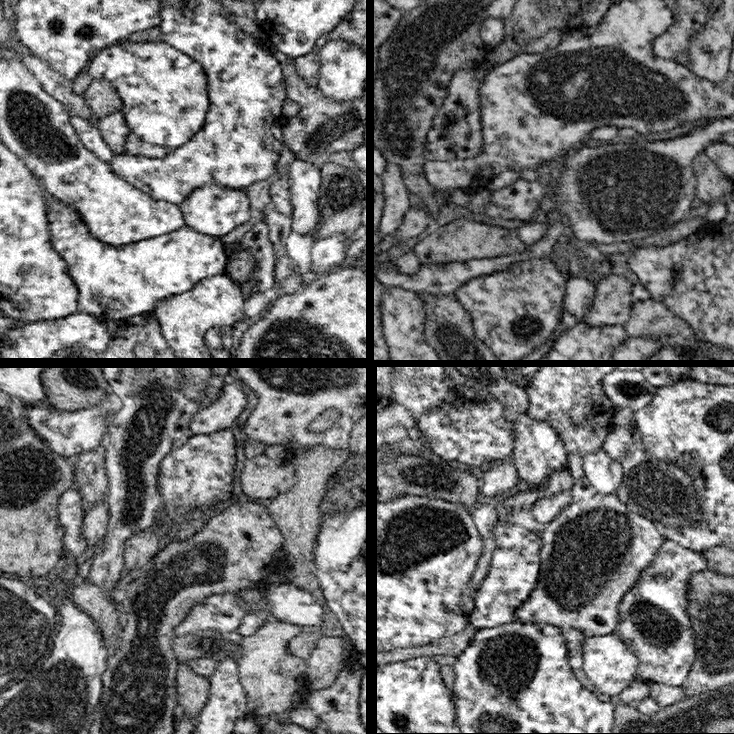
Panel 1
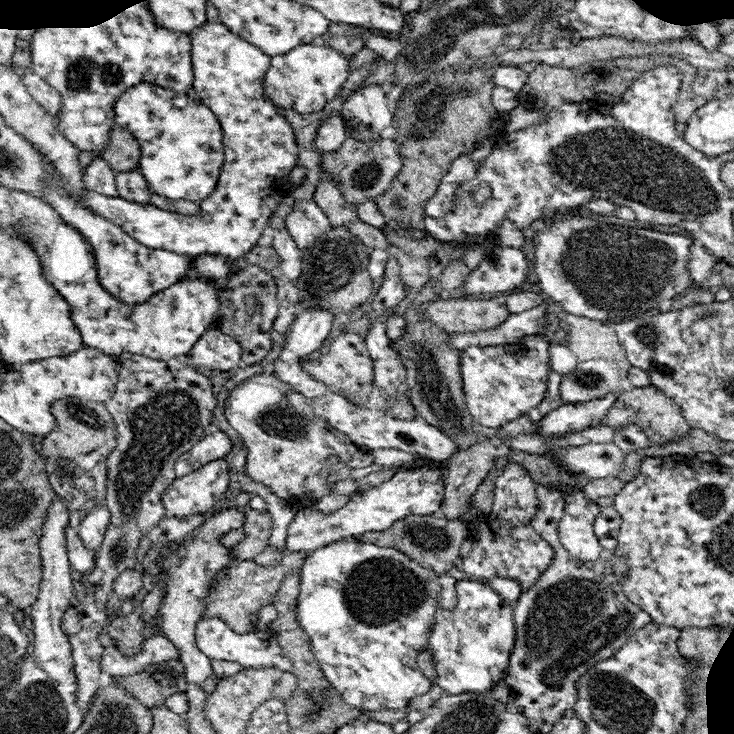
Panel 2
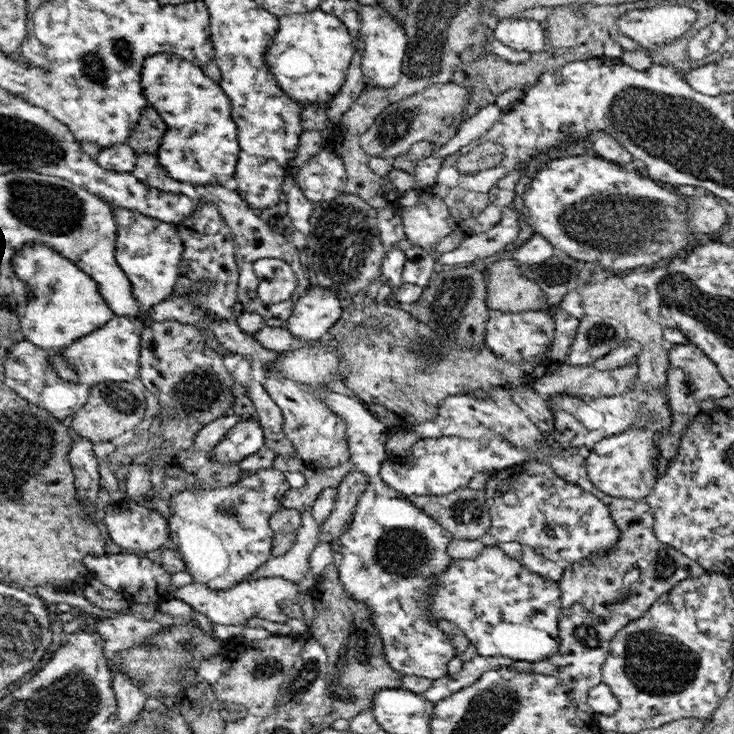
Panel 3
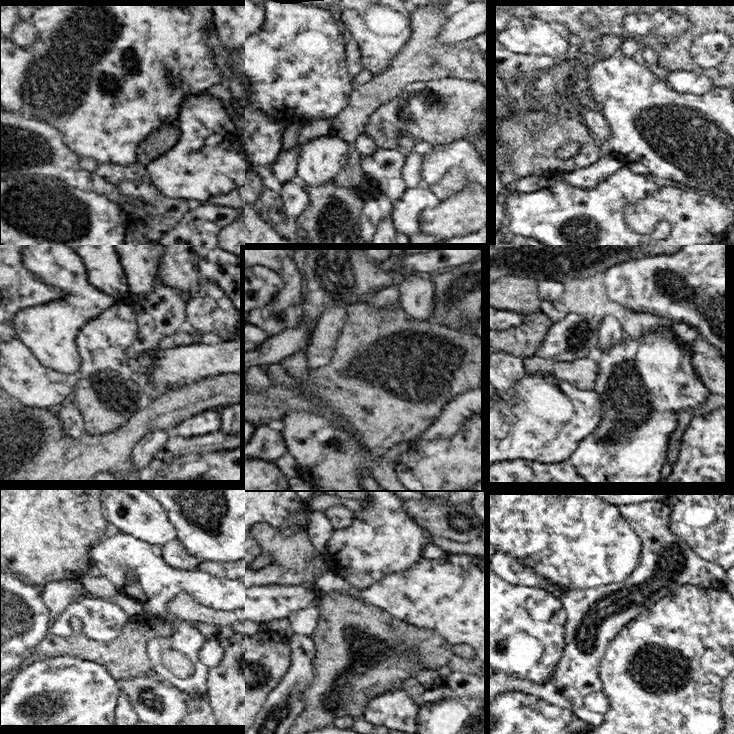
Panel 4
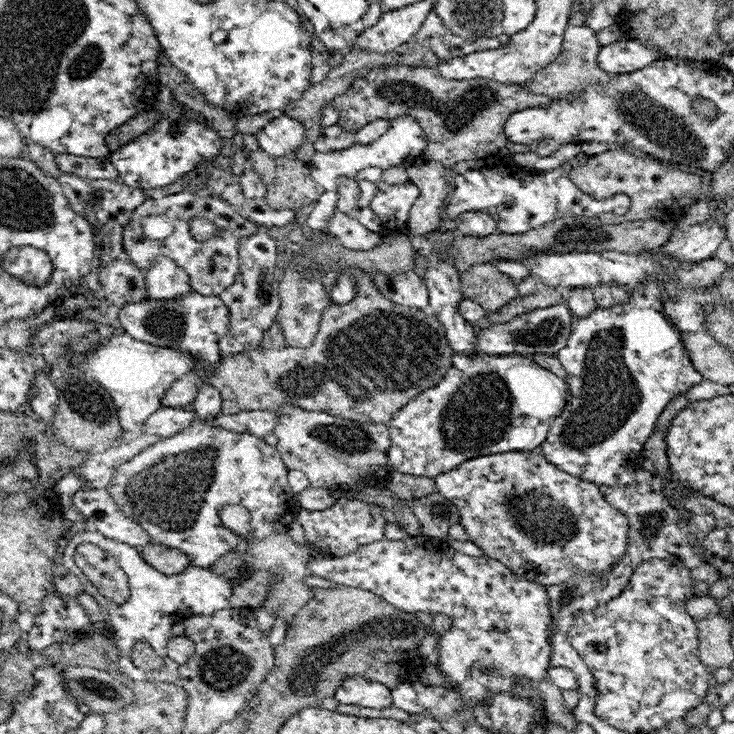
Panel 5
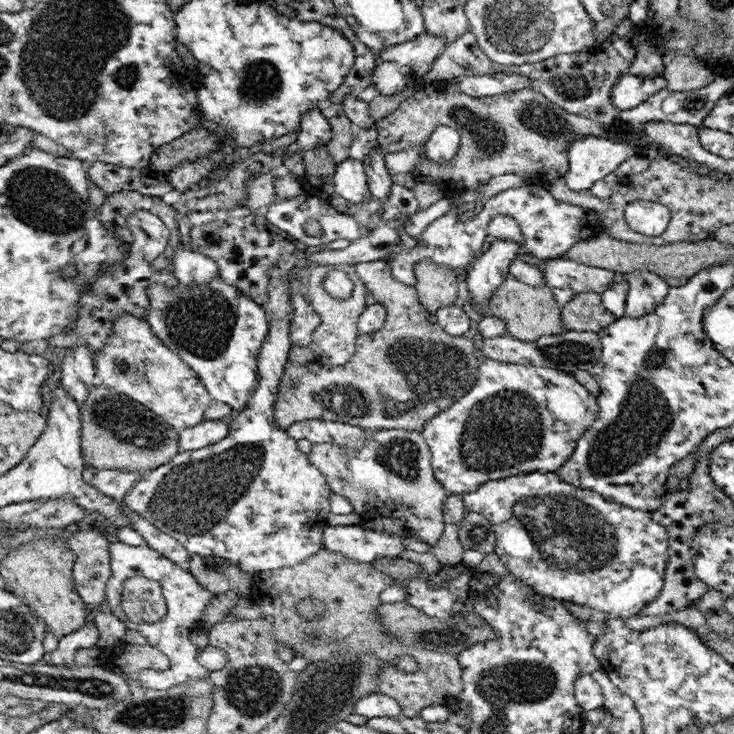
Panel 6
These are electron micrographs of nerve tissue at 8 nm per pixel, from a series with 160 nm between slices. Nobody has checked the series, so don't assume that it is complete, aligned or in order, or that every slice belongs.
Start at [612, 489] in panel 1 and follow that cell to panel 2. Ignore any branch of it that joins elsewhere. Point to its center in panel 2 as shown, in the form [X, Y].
[576, 529]

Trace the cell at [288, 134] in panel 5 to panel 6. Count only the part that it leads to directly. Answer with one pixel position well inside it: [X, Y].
[314, 130]

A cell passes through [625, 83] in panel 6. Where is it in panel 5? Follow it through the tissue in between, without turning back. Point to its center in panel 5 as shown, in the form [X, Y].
[623, 56]

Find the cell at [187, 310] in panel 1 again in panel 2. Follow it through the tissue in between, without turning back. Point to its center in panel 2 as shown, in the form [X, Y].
[217, 350]

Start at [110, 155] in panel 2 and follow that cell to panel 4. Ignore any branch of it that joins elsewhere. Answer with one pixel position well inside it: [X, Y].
[168, 137]

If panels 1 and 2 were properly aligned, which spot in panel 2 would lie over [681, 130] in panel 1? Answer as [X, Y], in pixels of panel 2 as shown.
[684, 214]

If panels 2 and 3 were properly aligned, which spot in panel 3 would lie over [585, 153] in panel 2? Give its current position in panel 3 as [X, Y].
[599, 109]

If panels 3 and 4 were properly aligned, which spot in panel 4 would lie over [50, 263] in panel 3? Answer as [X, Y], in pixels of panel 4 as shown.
[45, 253]

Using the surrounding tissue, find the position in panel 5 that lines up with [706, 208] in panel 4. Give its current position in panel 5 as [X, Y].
[662, 181]

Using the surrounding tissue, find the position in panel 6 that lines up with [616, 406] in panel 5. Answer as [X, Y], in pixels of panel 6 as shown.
[649, 427]

